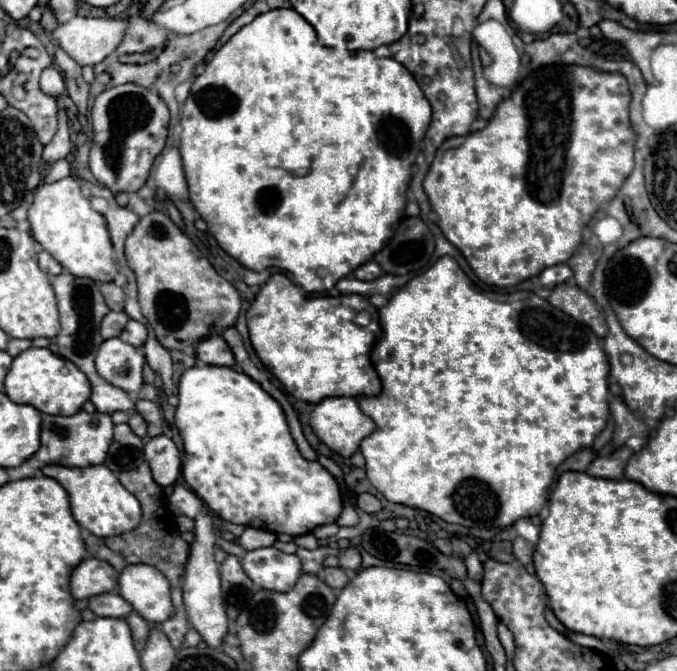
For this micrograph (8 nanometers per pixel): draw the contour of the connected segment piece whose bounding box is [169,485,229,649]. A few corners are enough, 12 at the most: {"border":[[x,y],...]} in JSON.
{"border":[[175,485],[169,509],[195,519],[183,601],[213,649],[227,637],[213,519]]}

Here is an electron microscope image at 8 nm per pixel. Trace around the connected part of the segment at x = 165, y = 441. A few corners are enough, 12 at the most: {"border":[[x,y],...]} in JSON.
{"border":[[165,435],[145,443],[155,483],[173,485],[181,475],[179,451]]}

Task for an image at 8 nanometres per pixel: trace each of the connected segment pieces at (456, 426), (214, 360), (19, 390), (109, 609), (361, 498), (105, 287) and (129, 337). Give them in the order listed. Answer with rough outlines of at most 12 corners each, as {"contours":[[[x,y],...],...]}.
{"contours":[[[441,257],[379,309],[391,503],[541,513],[609,417],[601,339]],[[221,335],[195,343],[195,357],[205,365],[235,365]],[[31,347],[5,377],[11,401],[69,417],[91,383],[75,363]],[[117,591],[91,597],[97,617],[127,617],[131,605]],[[359,493],[357,505],[367,513],[381,511],[379,499]],[[103,283],[101,293],[111,311],[123,311],[125,293],[115,283]],[[129,319],[119,335],[125,343],[141,347],[147,339],[143,323]]]}

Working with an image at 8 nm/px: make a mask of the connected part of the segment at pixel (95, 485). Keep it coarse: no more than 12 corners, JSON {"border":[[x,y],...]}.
{"border":[[45,465],[97,537],[133,531],[139,501],[105,465]]}

